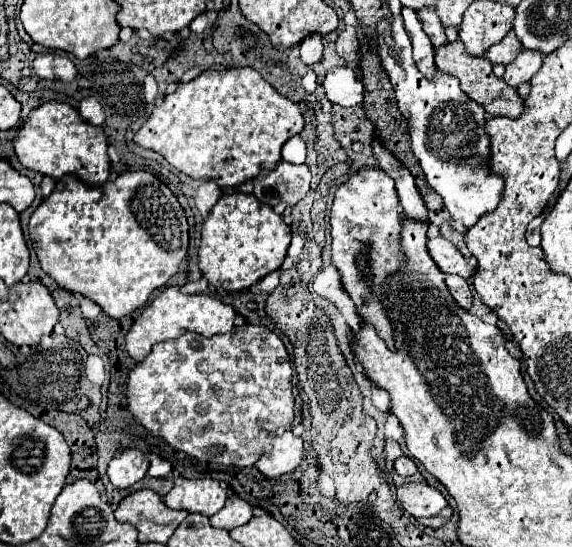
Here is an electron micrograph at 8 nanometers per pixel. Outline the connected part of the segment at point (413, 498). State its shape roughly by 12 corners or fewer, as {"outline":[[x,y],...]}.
{"outline":[[426,482],[398,486],[396,498],[414,518],[436,516],[446,498]]}

